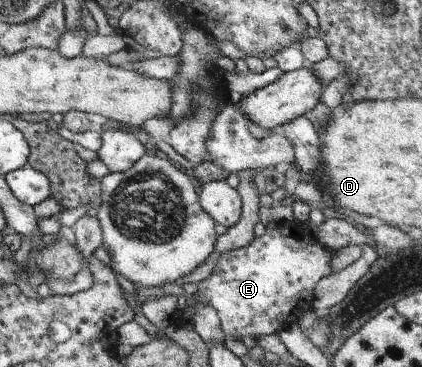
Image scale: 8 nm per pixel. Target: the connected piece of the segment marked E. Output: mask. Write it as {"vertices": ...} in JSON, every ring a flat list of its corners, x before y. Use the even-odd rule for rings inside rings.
{"vertices":[[294,226,264,229,263,235,253,236,244,247,224,251,212,273,196,283,194,297,202,303,212,305,217,313,223,335,232,335,238,340,244,337,259,339,273,334,282,327,282,323,291,323,311,307,312,291,317,281,330,275,330,259,334,250,324,247,316,241,308,227,298,230]]}

